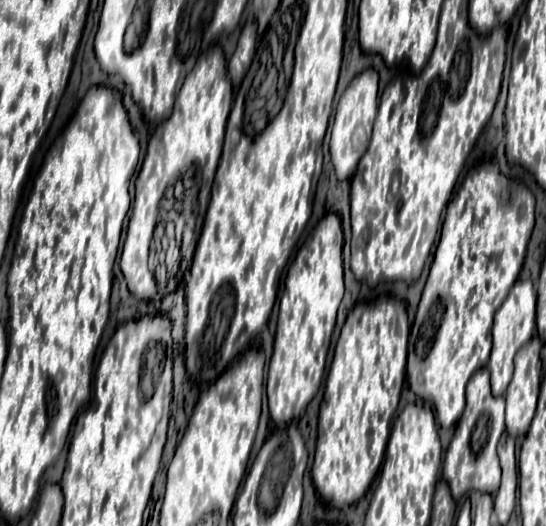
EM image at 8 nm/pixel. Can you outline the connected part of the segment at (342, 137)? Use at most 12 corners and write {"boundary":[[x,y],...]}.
{"boundary":[[378,74],[350,82],[336,110],[330,156],[354,176],[378,112]]}

